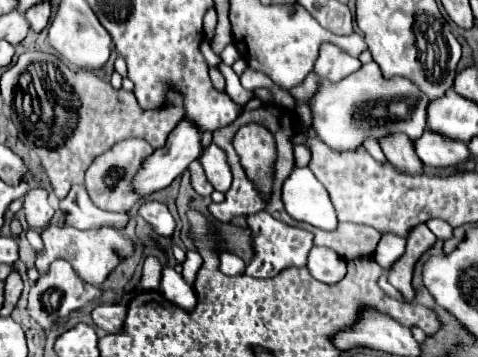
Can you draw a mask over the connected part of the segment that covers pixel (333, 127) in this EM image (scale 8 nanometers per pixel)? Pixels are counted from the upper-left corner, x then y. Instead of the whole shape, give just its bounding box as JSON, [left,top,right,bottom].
[310,62,430,150]

